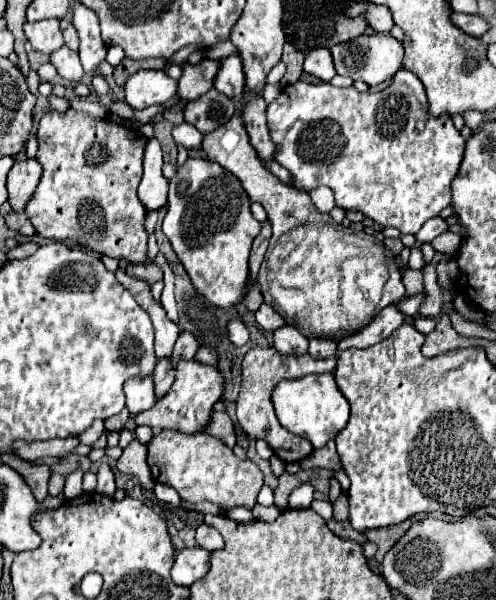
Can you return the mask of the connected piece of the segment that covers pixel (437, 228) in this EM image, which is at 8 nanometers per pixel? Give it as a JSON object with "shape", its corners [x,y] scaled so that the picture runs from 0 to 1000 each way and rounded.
{"shape":[[[875,362],[875,365],[859,368],[855,378],[851,378],[835,395],[839,395],[839,402],[847,402],[847,405],[867,405],[879,392],[895,388],[899,382],[903,382],[903,378],[899,378],[899,368],[887,365],[887,362]]]}

